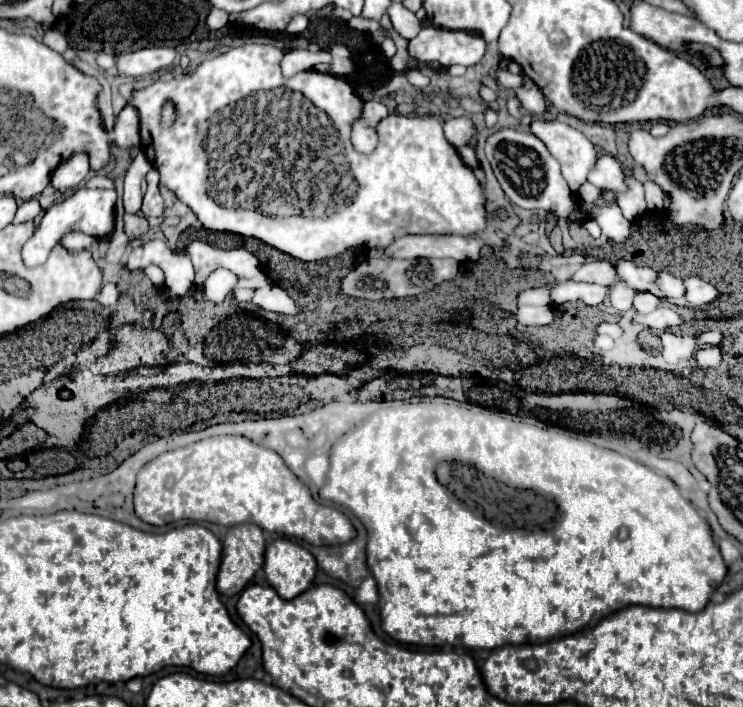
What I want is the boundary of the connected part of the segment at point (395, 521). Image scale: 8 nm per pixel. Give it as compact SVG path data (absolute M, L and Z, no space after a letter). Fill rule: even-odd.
M455 402L399 404L395 408L383 408L371 414L361 426L357 426L355 430L351 430L339 442L333 444L327 482L319 490L319 496L335 504L347 506L365 524L369 532L367 564L379 586L379 610L381 610L383 630L397 642L407 642L417 646L451 644L451 646L493 650L505 644L513 644L513 646L545 644L547 640L569 636L581 632L583 628L595 628L595 624L599 624L603 616L609 616L611 612L619 612L619 608L627 608L631 604L701 612L709 604L717 586L727 576L727 566L717 542L711 536L709 522L697 512L697 508L687 498L681 496L677 484L671 478L647 468L645 464L633 458L627 458L607 448L599 448L591 442L575 440L571 436L559 436L559 432L551 432L547 428L535 428L531 424L499 416L499 412L491 412L483 408L479 412L473 412ZM443 462L451 464L449 468L451 480L445 484L439 480L437 474L437 466ZM529 492L533 494L533 500L521 502L519 496L529 496Z

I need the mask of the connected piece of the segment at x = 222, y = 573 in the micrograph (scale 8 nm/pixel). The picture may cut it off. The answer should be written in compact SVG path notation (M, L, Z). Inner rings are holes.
M255 524L229 528L223 540L223 560L217 574L217 592L223 596L241 594L265 564L263 530Z

